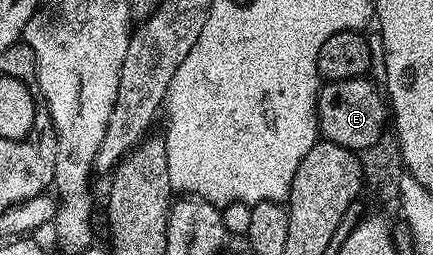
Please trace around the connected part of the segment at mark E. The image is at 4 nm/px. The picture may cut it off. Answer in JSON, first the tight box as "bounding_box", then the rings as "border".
{"bounding_box":[317,77,387,153],"border":[[[352,77],[349,80],[326,82],[317,95],[318,134],[326,141],[362,153],[379,141],[387,125],[387,103],[378,87],[370,78]]]}

